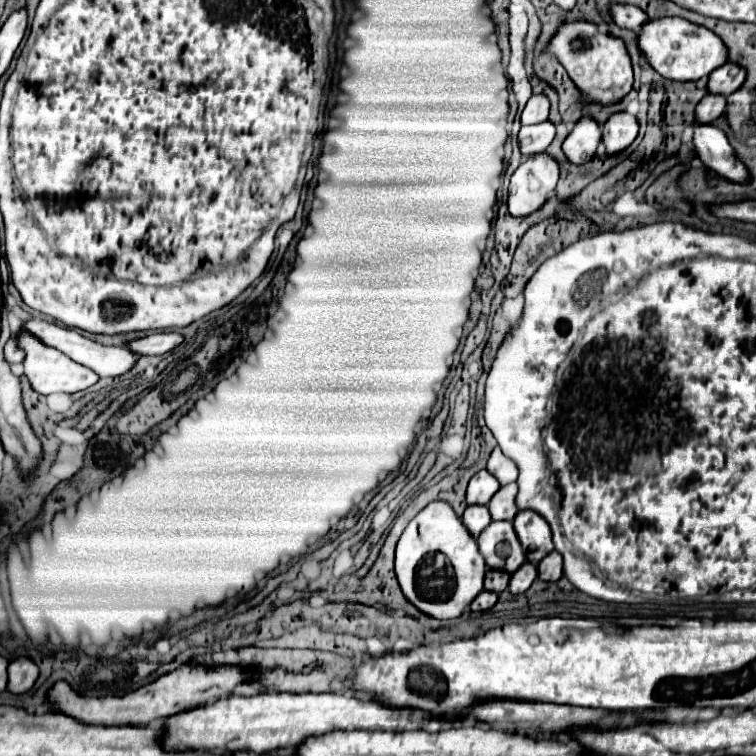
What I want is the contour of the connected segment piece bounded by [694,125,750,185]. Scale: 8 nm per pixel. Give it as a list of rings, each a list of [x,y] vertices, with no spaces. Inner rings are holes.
[[[696,125],[694,127],[694,145],[698,157],[706,169],[714,171],[718,177],[732,183],[748,183],[750,175],[746,165],[738,159],[734,147],[728,143],[728,137],[714,125]]]

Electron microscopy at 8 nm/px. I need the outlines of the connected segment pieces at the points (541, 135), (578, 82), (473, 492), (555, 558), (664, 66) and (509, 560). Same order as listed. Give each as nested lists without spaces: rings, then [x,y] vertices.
[[[544,121],[544,123],[538,123],[538,125],[530,125],[530,127],[522,127],[520,133],[518,133],[520,153],[524,157],[544,153],[546,147],[552,143],[554,133],[556,133],[556,127],[550,121]]]
[[[574,21],[564,23],[558,27],[556,37],[550,41],[548,53],[556,55],[562,67],[572,77],[574,85],[580,89],[582,103],[596,103],[596,105],[614,105],[620,103],[632,89],[632,63],[626,53],[626,47],[620,39],[612,35],[600,35],[598,27],[588,21]]]
[[[482,469],[478,471],[470,483],[468,483],[468,491],[466,491],[466,503],[468,505],[488,505],[488,501],[492,499],[492,495],[500,489],[498,481],[494,481],[494,477]]]
[[[552,551],[538,563],[538,579],[540,581],[558,581],[562,577],[562,555]]]
[[[662,17],[648,21],[636,33],[636,43],[646,61],[666,79],[698,81],[726,63],[726,47],[720,37],[702,25],[694,25],[682,17]]]
[[[512,521],[490,523],[480,533],[476,543],[478,543],[478,549],[490,569],[514,573],[526,561],[522,545],[514,533]]]

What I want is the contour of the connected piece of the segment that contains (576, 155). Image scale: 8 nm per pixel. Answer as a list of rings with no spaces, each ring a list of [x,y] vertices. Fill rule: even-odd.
[[[582,117],[576,123],[574,131],[566,137],[562,149],[570,163],[582,165],[594,159],[598,143],[600,143],[600,125],[590,117]]]

